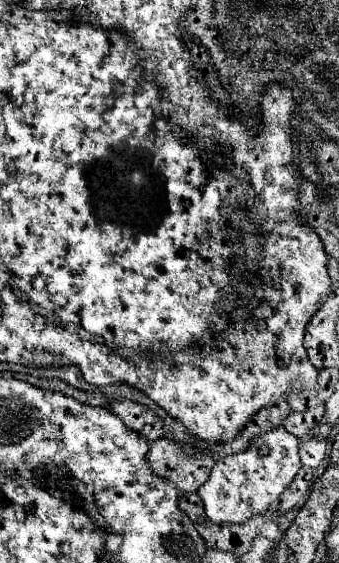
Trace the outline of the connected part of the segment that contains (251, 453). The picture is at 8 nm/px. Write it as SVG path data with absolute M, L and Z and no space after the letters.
M282 425L262 433L252 439L246 451L226 455L216 461L208 481L198 489L198 495L204 503L204 511L214 523L244 523L250 517L268 509L282 491L292 483L294 475L300 469L298 459L298 439L288 433Z

